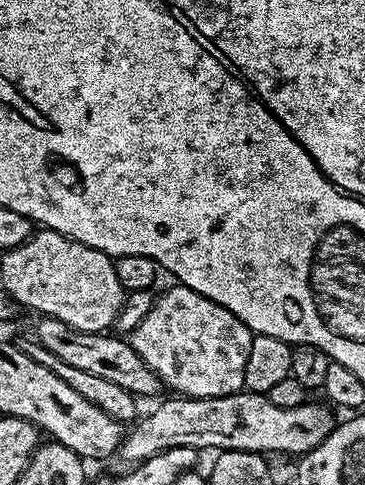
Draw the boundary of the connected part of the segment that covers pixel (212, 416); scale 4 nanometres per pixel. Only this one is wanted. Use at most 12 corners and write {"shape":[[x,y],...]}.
{"shape":[[262,392],[175,394],[124,435],[137,465],[170,448],[302,454],[337,418]]}

